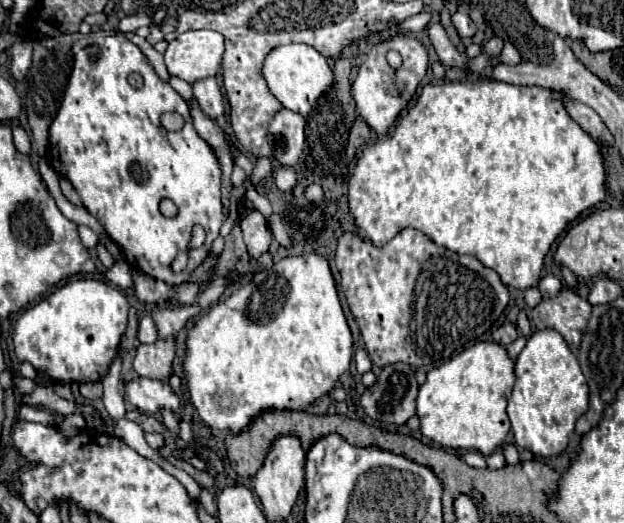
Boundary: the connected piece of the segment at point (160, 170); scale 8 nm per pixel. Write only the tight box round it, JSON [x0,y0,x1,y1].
[47,35,225,285]

